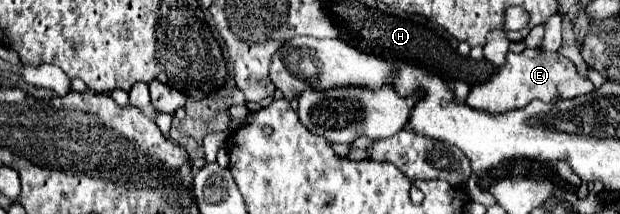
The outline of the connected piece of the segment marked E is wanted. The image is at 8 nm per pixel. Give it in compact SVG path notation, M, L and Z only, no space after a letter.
M524 49L522 53L508 53L506 63L484 83L472 87L466 103L474 109L486 109L490 113L502 113L518 107L526 107L532 99L546 103L554 99L574 99L592 93L594 85L580 77L574 63L560 53L546 53L542 49Z

